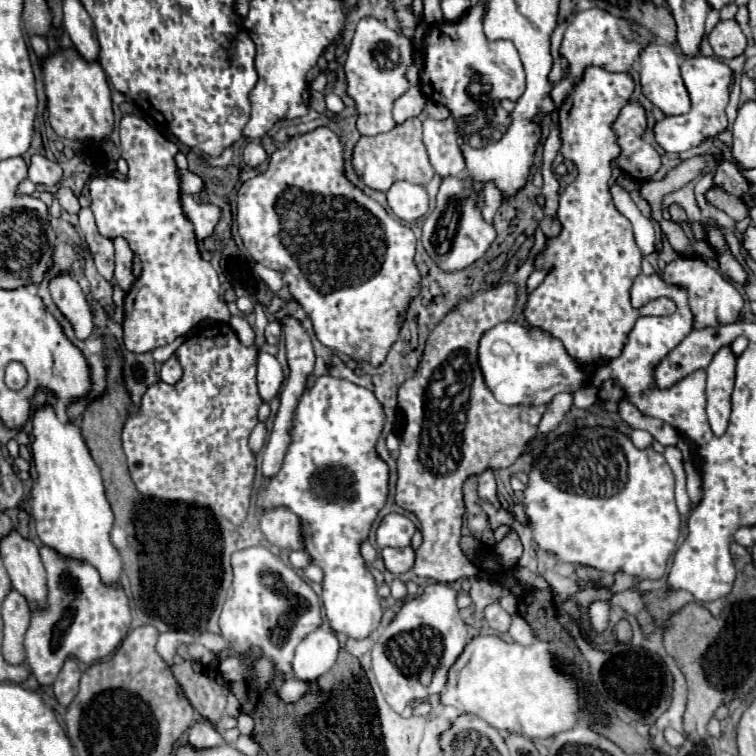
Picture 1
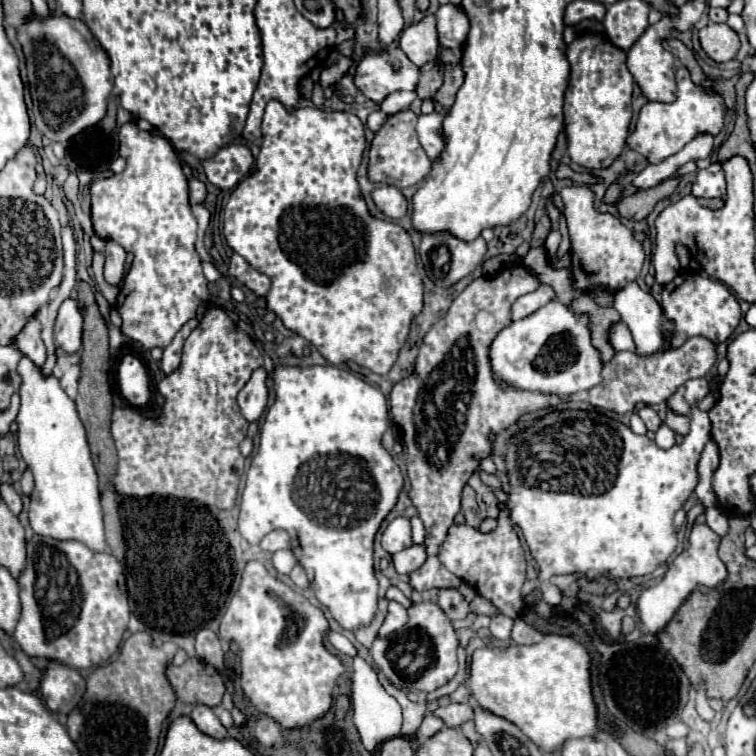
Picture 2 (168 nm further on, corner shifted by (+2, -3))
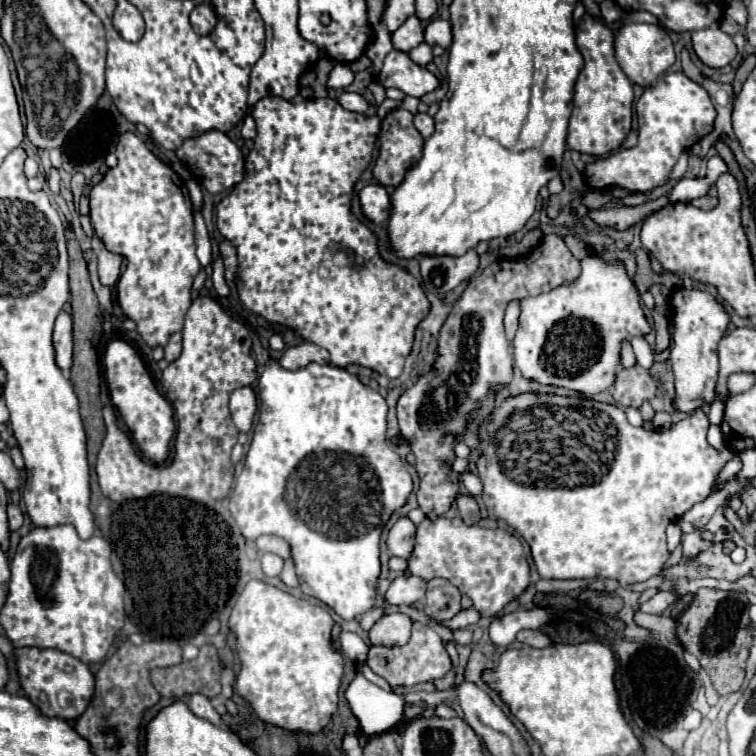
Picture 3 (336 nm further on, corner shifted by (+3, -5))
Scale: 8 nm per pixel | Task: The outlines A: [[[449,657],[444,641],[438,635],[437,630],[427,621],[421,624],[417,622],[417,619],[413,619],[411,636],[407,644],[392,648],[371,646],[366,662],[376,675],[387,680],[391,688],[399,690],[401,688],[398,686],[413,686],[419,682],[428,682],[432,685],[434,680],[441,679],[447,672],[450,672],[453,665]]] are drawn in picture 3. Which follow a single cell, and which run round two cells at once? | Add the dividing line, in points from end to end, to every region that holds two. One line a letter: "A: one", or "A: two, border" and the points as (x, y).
A: one

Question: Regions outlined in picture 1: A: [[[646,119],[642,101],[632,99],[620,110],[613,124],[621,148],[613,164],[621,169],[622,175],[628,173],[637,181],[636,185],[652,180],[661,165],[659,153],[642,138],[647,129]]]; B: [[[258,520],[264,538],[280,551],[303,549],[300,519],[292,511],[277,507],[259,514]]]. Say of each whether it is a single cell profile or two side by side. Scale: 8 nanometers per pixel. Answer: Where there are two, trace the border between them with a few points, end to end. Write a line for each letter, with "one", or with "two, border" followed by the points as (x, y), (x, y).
A: one
B: one

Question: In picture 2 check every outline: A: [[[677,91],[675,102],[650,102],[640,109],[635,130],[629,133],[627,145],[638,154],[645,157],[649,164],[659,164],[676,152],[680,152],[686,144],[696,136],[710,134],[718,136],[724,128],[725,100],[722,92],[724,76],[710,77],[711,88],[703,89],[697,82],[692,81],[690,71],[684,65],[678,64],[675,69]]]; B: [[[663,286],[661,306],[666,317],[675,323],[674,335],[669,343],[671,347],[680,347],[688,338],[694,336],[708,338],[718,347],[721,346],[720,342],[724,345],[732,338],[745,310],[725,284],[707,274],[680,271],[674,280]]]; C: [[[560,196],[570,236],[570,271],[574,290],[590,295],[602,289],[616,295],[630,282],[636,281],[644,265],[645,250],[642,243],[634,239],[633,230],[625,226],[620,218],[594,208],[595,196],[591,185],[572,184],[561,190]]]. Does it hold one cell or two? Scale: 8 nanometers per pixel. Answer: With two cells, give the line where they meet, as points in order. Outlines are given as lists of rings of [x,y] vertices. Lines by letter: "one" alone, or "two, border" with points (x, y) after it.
A: one
B: one
C: one

